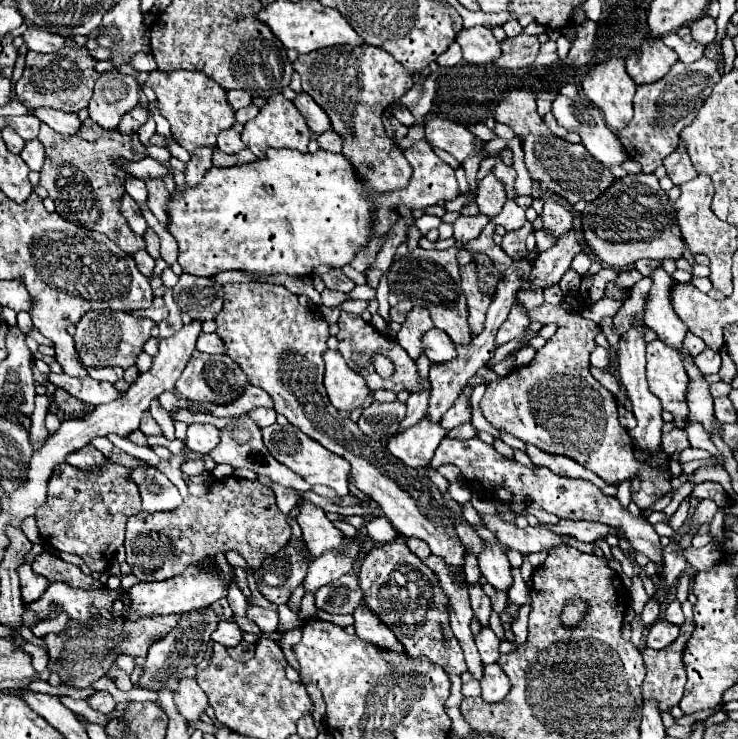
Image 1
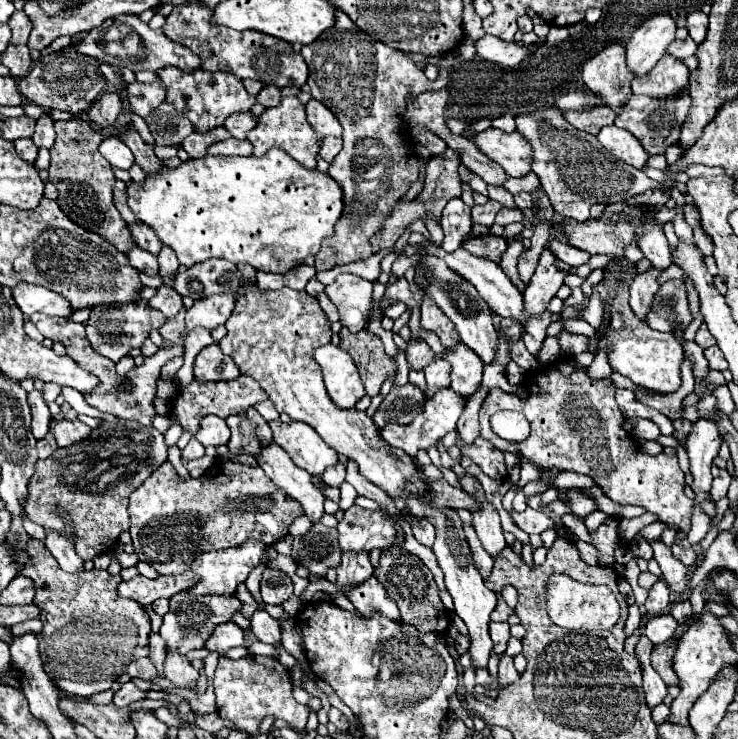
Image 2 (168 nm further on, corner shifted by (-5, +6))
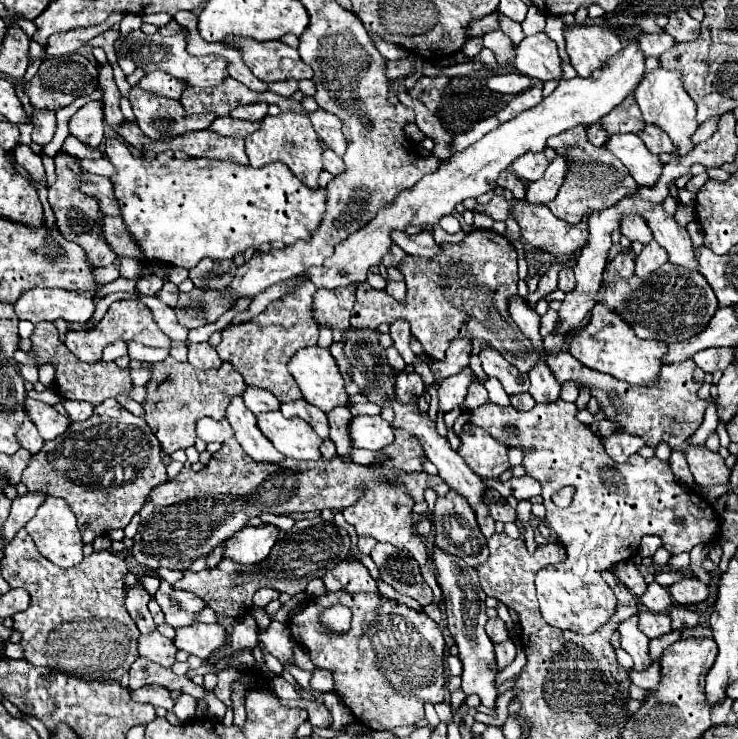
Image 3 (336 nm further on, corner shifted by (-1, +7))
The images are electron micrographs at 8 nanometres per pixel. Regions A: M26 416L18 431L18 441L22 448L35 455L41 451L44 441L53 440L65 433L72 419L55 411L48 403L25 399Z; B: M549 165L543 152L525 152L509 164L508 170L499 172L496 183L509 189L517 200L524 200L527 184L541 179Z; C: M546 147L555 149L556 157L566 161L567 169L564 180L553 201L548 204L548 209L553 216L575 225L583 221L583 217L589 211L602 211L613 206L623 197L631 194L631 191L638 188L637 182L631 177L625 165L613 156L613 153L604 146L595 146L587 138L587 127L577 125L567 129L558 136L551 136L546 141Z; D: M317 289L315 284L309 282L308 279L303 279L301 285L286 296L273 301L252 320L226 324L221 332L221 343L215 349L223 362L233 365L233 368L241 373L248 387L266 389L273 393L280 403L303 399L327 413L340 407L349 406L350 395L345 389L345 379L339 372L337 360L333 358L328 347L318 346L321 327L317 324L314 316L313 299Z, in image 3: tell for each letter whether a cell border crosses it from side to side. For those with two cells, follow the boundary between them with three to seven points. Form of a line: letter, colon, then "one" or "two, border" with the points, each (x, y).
A: two, border (27, 414), (36, 427), (38, 434), (44, 440)
B: two, border (508, 170), (517, 177), (526, 185)
C: one
D: two, border (317, 346), (304, 346), (294, 354), (287, 364), (288, 372), (294, 378), (302, 398)

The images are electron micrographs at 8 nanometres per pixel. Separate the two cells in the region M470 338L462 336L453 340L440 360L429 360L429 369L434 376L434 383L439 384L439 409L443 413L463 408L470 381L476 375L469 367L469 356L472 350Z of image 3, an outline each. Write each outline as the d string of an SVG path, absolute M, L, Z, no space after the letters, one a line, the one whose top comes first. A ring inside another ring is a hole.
M468 336L456 338L447 349L444 358L428 361L435 384L441 384L447 377L452 377L469 366L469 356L472 350L470 340Z
M467 366L460 373L447 377L442 381L437 389L439 409L443 413L447 413L448 411L453 411L453 409L463 408L470 381L476 379L475 373Z

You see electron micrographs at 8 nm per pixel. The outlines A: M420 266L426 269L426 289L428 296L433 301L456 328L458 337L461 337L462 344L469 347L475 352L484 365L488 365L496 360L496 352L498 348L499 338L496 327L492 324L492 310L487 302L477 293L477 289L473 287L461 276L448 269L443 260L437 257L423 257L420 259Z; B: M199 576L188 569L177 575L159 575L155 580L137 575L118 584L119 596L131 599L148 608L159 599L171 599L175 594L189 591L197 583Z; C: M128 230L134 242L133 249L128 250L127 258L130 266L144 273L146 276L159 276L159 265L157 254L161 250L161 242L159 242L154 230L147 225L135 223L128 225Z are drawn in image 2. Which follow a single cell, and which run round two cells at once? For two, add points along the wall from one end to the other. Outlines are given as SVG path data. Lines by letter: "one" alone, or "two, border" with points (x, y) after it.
A: one
B: one
C: two, border (134, 245), (136, 244), (149, 251), (155, 257)

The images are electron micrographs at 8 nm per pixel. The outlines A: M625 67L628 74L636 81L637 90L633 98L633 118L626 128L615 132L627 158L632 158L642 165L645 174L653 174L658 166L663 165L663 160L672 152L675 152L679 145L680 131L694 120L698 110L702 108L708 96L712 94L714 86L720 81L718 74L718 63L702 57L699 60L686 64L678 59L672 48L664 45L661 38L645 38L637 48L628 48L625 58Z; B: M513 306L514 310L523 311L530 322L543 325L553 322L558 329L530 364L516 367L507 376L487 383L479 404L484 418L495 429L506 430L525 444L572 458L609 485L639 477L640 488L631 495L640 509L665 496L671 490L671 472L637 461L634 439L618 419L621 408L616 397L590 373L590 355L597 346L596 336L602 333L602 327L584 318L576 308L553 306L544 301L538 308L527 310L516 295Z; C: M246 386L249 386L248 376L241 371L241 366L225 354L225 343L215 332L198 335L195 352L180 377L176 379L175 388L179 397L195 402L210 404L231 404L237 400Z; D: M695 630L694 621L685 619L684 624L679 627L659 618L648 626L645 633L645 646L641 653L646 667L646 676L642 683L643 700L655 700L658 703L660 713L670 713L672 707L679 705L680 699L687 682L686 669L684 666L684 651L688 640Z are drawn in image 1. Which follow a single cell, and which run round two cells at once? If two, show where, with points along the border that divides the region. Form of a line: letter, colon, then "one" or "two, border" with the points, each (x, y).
A: two, border (679, 59), (660, 79), (637, 85)
B: one
C: two, border (196, 349), (208, 353), (224, 353)
D: two, border (680, 627), (675, 639), (665, 647), (654, 649), (645, 646)

